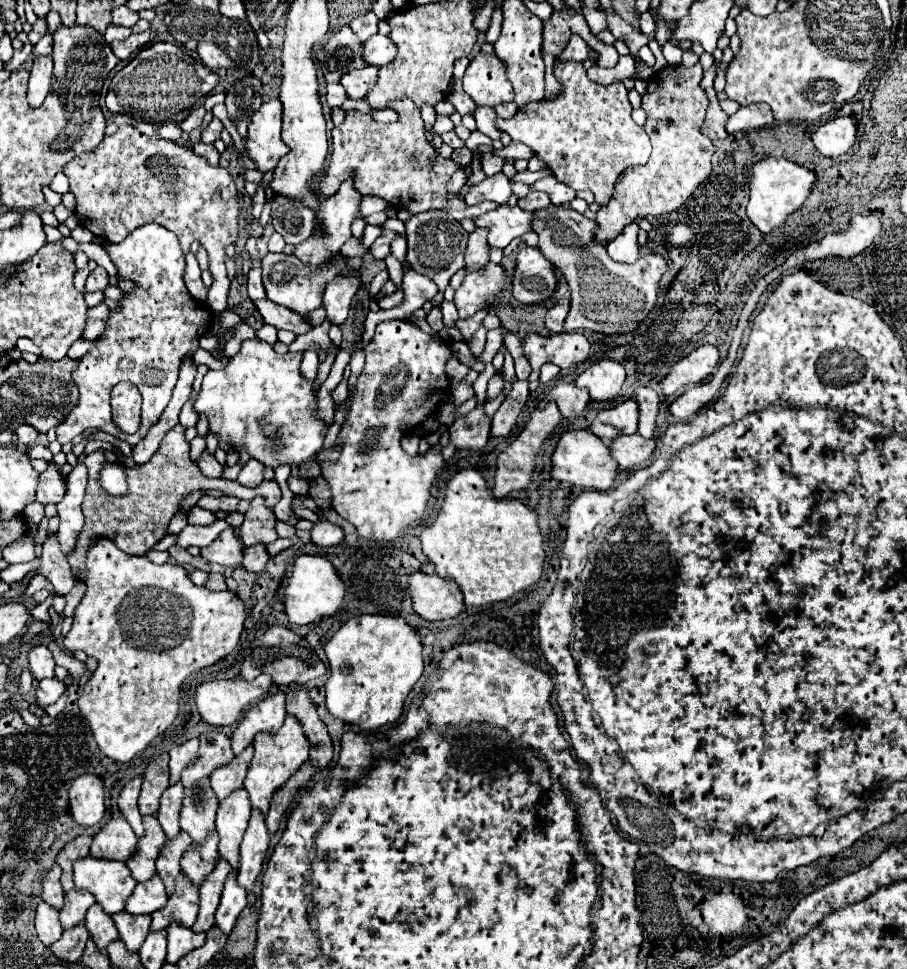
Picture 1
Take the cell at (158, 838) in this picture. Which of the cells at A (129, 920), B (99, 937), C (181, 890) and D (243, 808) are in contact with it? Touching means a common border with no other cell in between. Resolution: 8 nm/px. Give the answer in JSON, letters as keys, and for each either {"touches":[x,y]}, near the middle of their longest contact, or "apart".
{"A":"apart","B":"apart","C":"apart","D":"apart"}

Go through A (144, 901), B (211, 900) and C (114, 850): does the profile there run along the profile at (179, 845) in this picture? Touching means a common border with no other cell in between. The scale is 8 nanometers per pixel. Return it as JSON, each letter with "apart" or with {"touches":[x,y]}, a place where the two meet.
{"A":{"touches":[163,884]},"B":"apart","C":"apart"}

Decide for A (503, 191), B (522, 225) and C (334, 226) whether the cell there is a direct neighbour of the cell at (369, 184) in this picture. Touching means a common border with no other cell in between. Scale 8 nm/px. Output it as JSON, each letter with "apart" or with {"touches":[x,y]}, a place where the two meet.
{"A":{"touches":[480,203]},"B":{"touches":[485,213]},"C":{"touches":[342,182]}}

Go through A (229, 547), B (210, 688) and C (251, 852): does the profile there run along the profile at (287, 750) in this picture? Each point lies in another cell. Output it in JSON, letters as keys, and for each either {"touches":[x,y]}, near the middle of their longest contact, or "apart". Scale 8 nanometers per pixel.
{"A":"apart","B":"apart","C":{"touches":[258,810]}}

